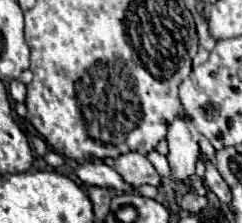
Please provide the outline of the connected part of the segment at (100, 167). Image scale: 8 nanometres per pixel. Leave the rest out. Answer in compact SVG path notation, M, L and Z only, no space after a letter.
M86 161L86 163L78 163L74 167L74 173L82 179L82 183L86 185L98 185L98 187L112 187L116 191L130 191L132 187L128 183L122 181L122 177L108 167L102 161Z

